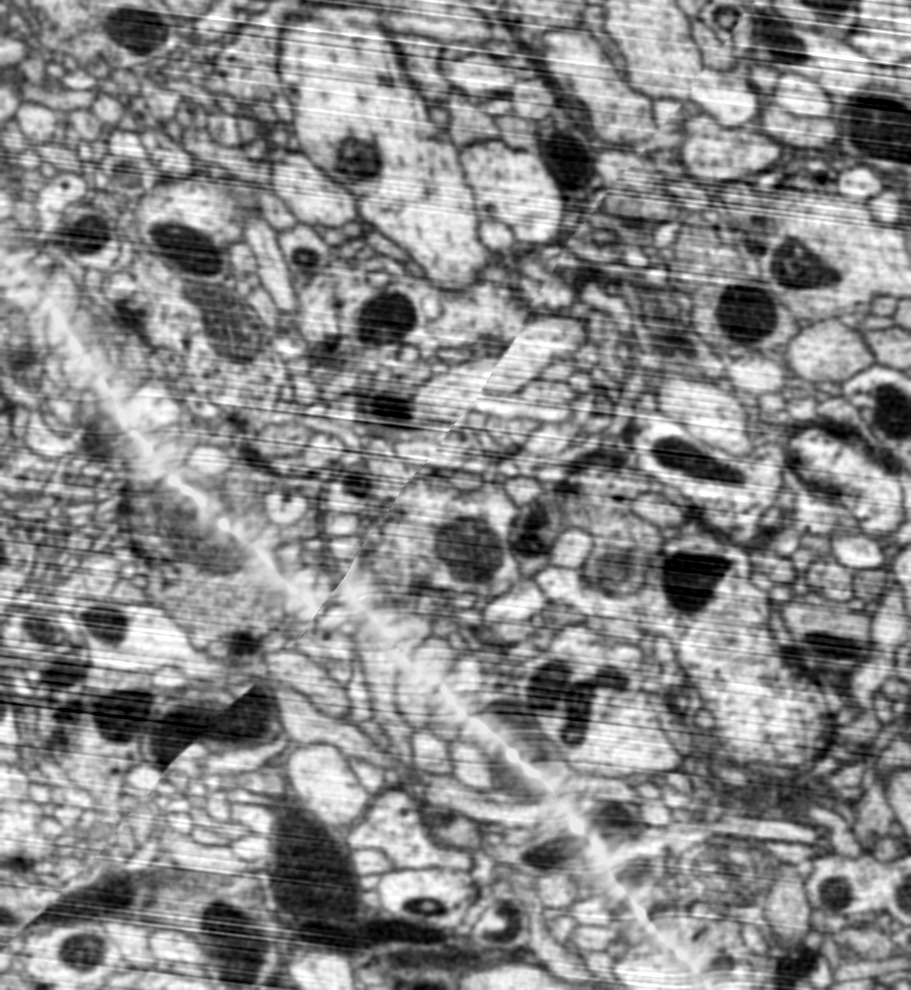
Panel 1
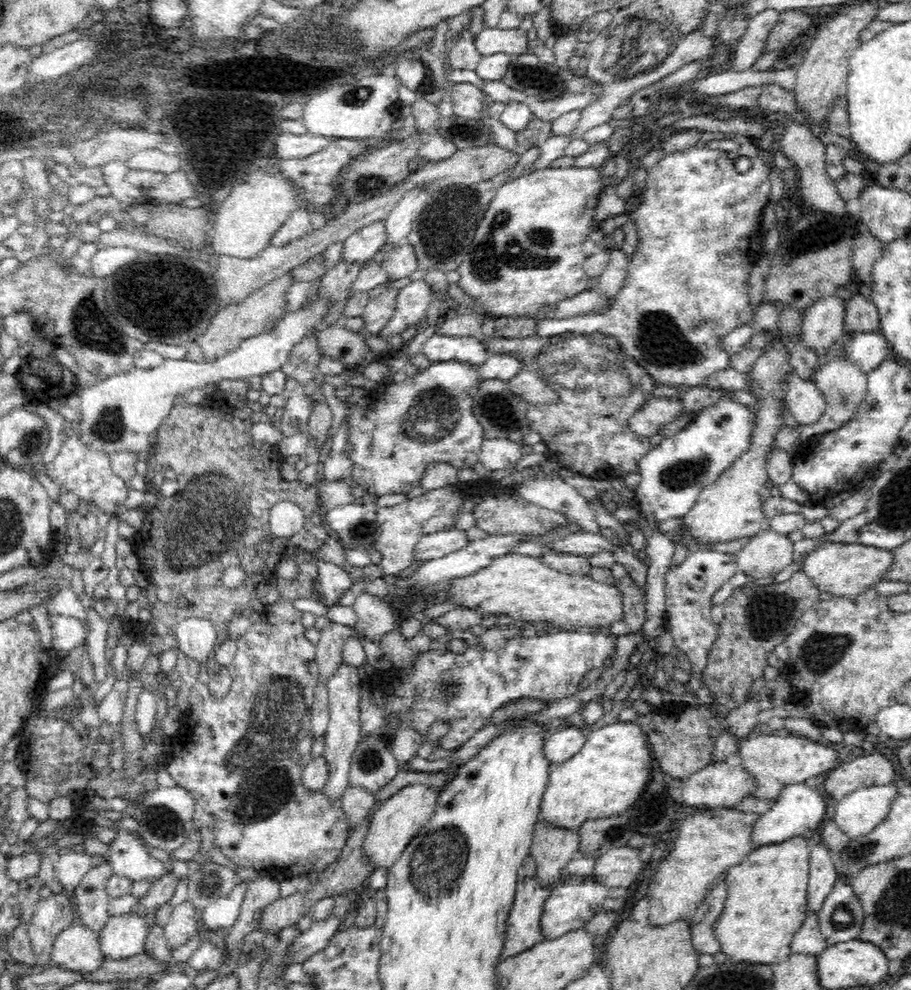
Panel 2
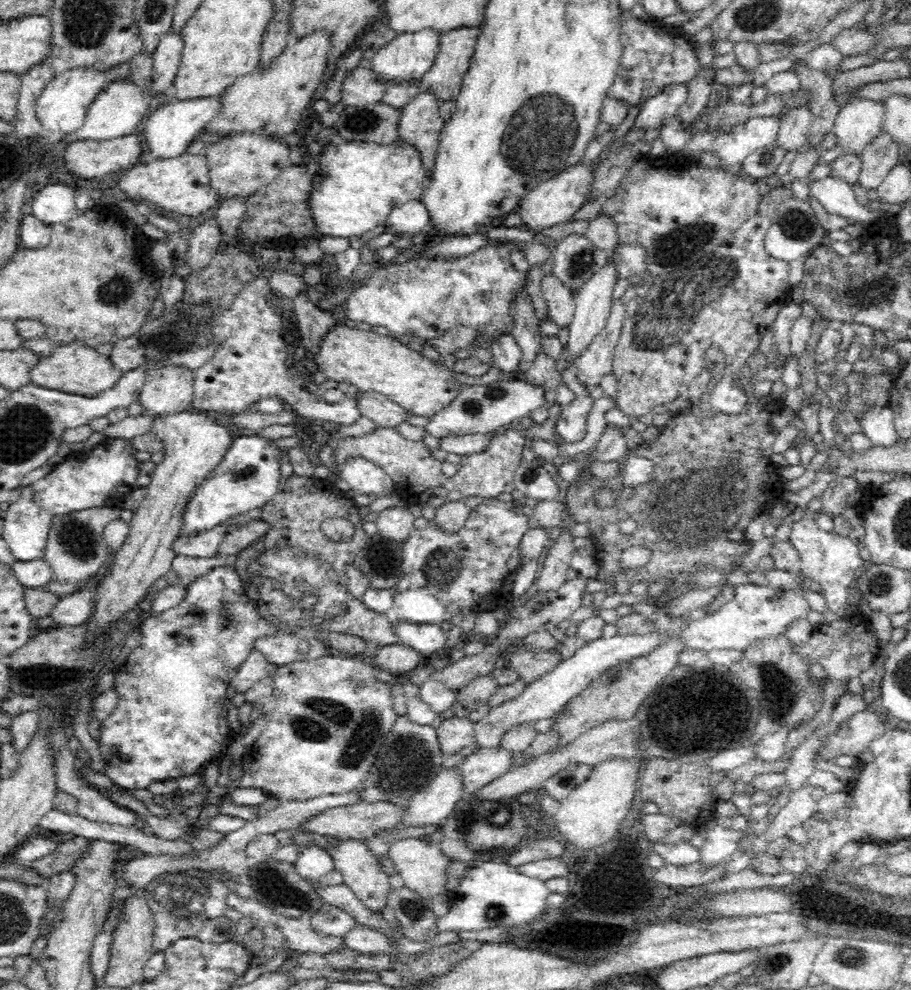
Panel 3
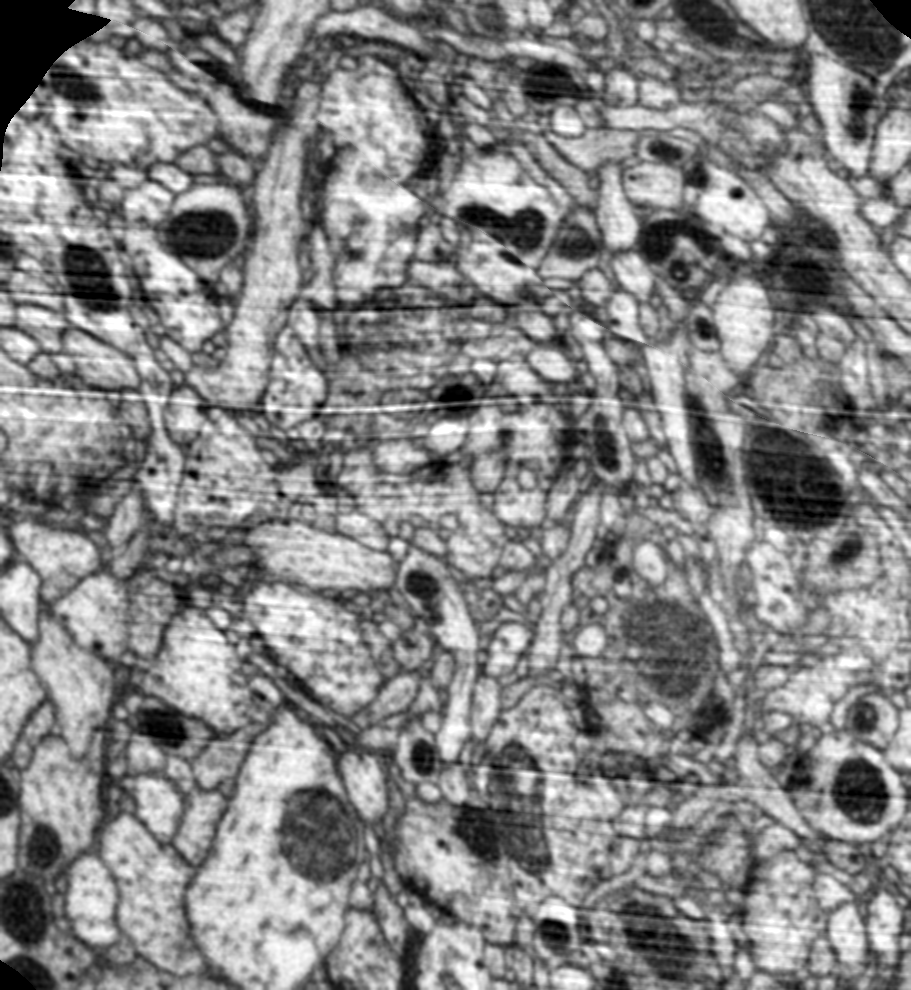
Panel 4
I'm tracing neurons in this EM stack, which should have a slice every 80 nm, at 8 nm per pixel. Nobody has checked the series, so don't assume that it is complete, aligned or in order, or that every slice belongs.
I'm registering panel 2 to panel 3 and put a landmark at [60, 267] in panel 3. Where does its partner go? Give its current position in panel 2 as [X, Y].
[883, 667]

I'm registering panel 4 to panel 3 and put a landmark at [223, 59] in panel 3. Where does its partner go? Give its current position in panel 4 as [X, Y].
[15, 683]

